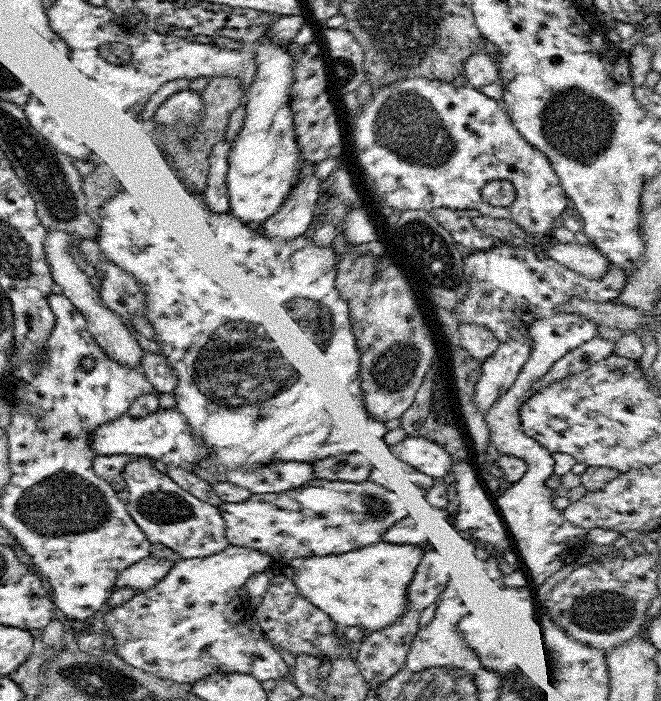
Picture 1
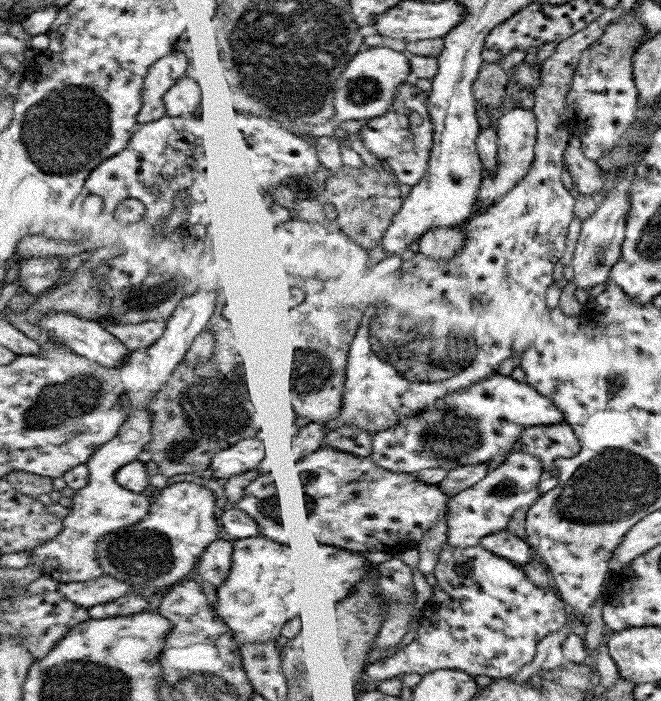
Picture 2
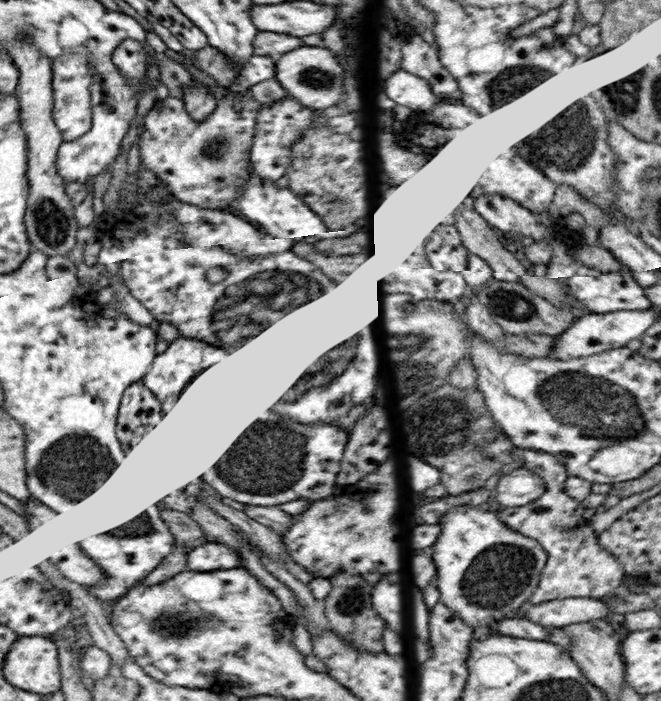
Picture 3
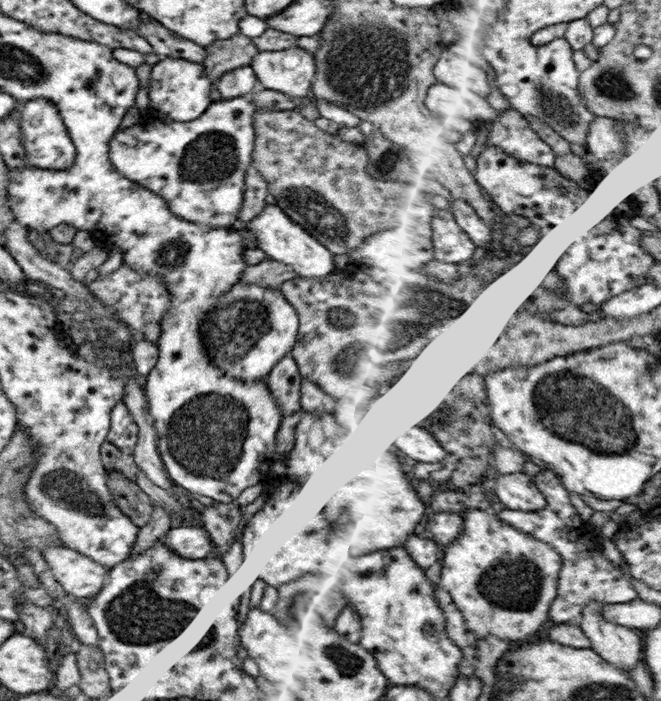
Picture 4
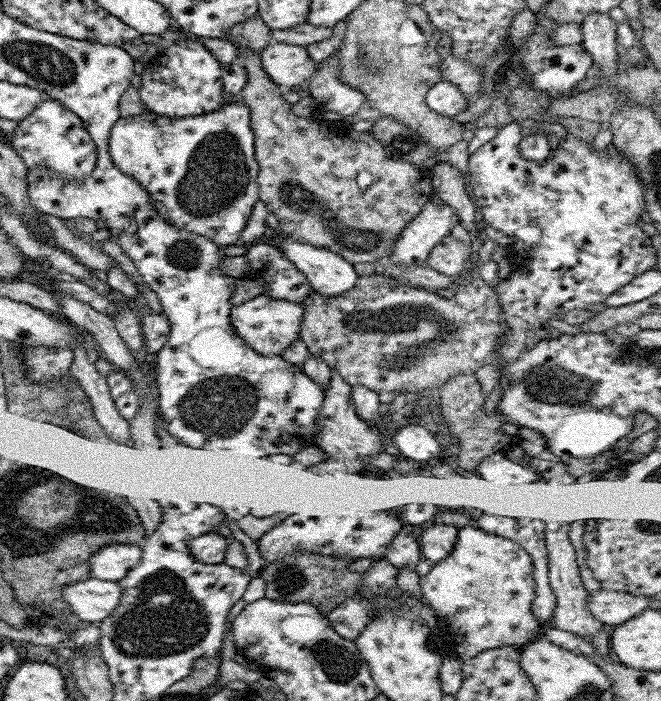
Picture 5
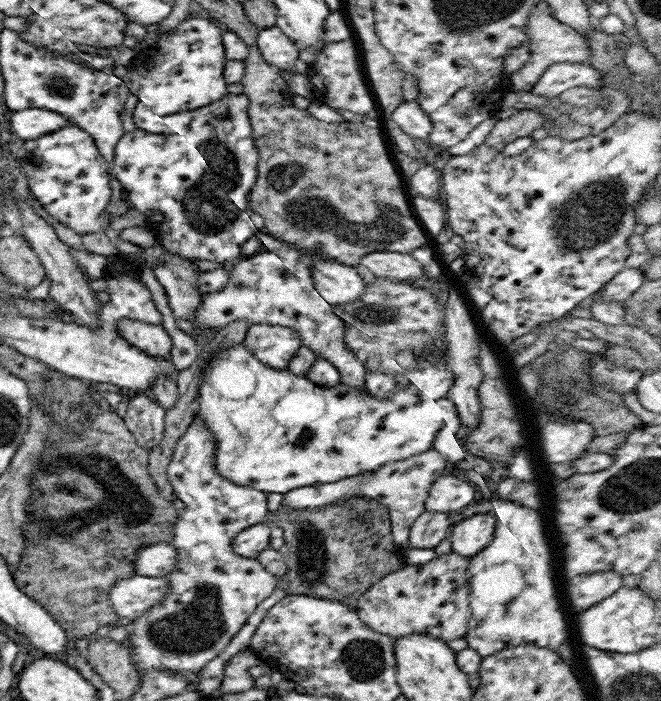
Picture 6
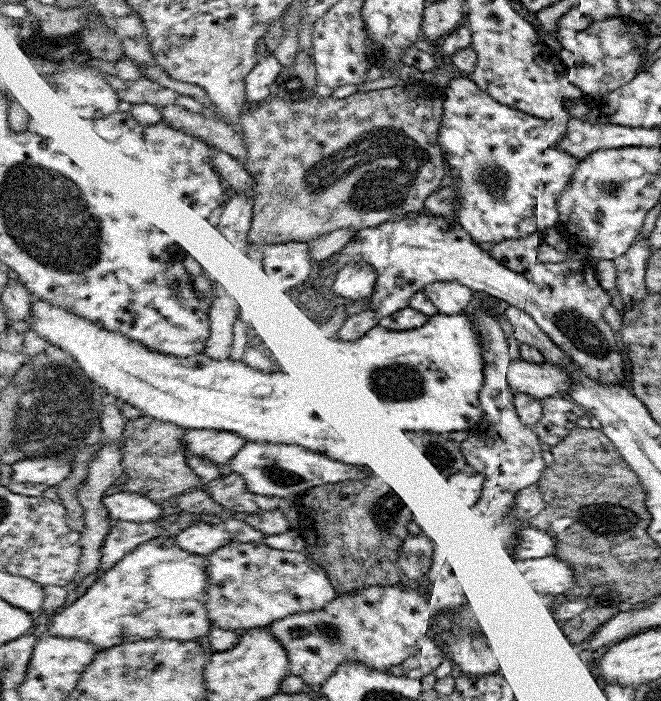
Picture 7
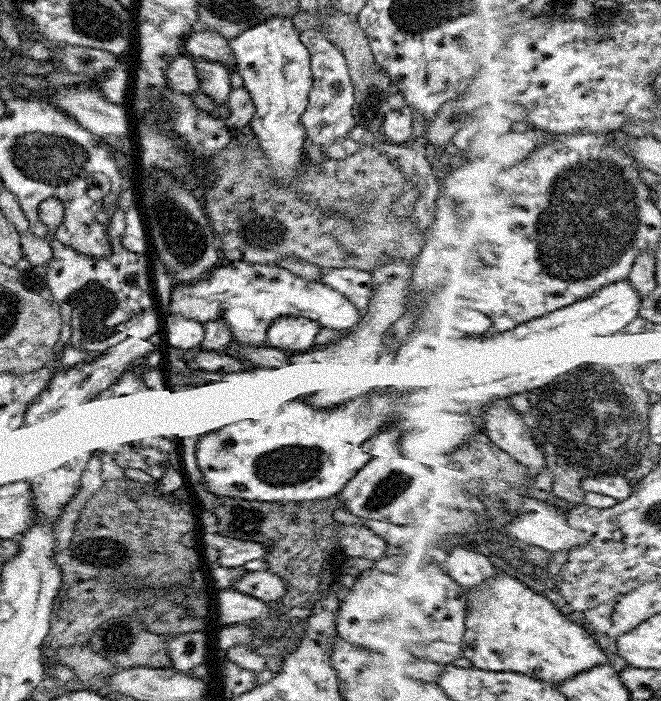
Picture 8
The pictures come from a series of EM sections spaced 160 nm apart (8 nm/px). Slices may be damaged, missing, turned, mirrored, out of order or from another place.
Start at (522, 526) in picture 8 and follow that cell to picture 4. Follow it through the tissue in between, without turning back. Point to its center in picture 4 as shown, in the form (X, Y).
(519, 492)

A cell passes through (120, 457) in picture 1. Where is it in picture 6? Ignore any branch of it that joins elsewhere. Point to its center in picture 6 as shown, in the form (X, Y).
(146, 419)

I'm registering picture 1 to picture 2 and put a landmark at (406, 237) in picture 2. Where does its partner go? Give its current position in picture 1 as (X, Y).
(314, 226)

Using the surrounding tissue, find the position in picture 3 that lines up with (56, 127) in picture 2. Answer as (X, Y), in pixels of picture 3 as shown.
(571, 124)

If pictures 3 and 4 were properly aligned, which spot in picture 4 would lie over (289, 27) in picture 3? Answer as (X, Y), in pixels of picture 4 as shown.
(279, 30)

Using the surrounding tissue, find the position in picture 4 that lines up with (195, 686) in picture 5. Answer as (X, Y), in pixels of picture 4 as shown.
(200, 698)

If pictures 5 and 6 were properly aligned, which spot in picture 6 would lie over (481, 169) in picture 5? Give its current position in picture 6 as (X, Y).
(458, 181)

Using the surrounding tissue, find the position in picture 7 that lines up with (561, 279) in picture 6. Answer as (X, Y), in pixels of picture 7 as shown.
(64, 282)

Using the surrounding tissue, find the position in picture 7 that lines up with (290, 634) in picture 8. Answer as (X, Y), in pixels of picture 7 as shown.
(380, 622)

